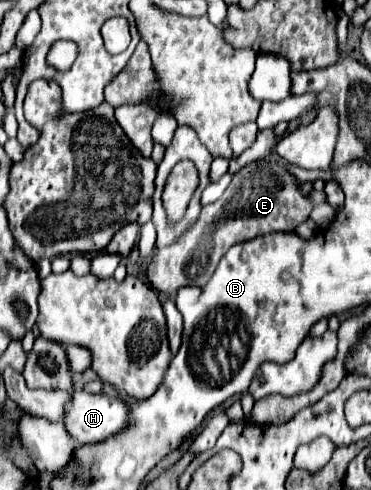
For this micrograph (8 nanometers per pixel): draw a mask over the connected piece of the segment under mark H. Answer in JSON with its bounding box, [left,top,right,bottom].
[61,390,127,444]

